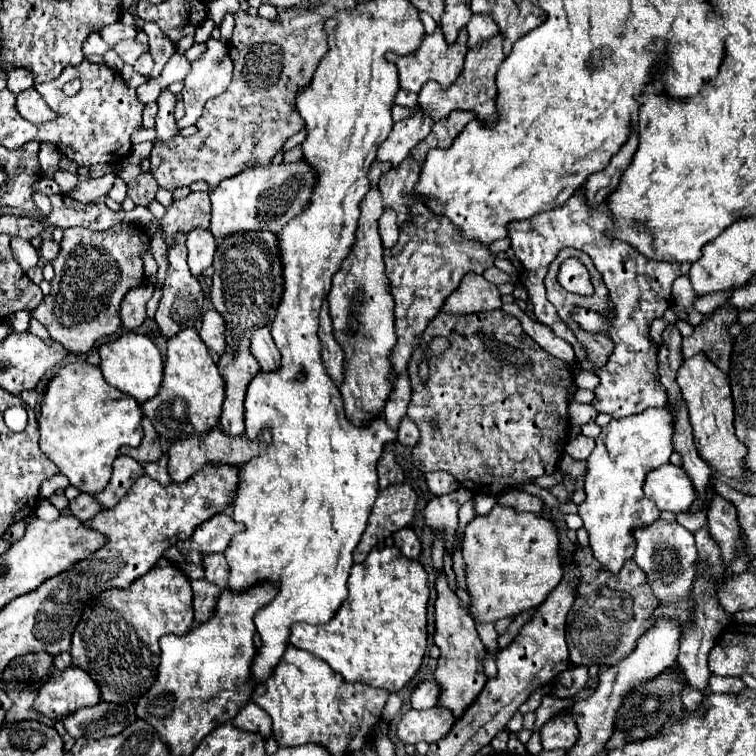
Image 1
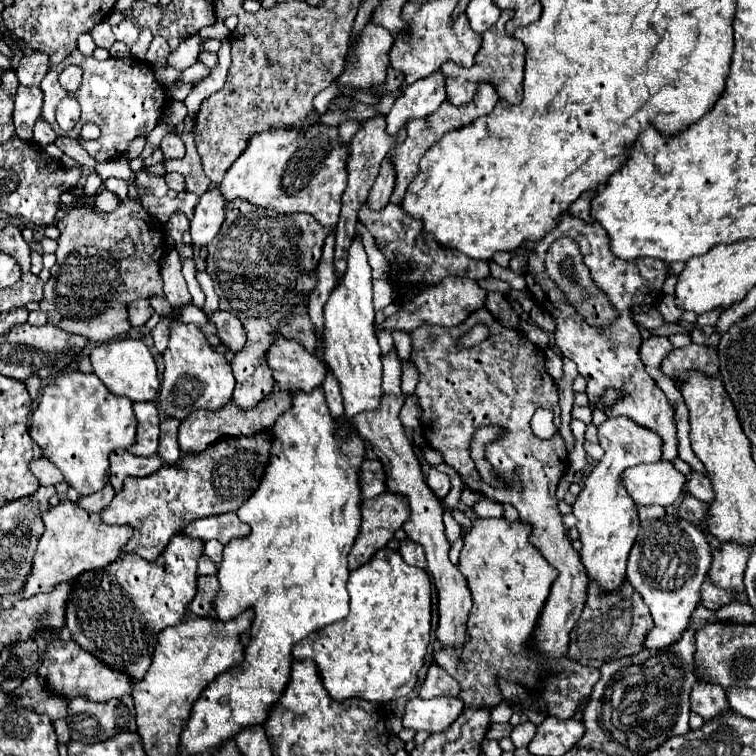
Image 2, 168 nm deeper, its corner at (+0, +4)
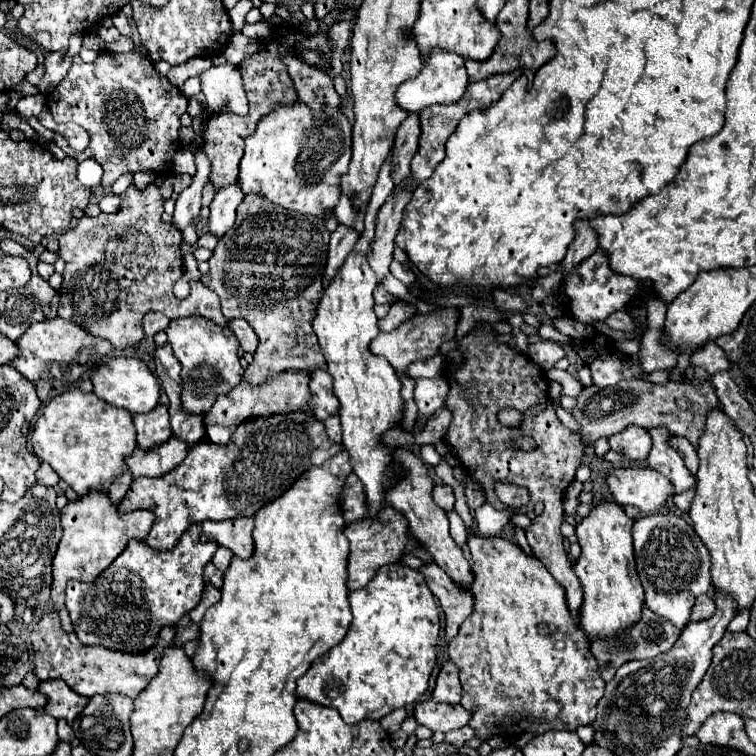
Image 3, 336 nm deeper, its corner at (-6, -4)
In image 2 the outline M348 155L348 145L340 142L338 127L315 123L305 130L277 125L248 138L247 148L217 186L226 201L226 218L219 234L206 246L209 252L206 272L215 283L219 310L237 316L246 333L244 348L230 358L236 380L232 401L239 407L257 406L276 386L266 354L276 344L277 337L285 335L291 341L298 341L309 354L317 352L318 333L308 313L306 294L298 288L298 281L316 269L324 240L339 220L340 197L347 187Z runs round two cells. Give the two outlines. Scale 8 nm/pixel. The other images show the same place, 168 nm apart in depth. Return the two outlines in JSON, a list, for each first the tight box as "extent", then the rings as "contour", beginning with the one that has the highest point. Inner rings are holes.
[{"extent":[217,123,348,230],"contour":[[[315,123],[305,130],[277,125],[248,138],[247,148],[217,187],[226,203],[242,199],[281,214],[307,213],[333,230],[339,220],[340,197],[347,187],[348,155],[348,145],[340,142],[338,127]]]},{"extent":[206,199,330,409],"contour":[[[242,199],[226,203],[226,218],[221,230],[206,246],[209,252],[206,256],[206,272],[215,283],[214,291],[219,296],[219,310],[237,316],[246,333],[244,348],[232,354],[230,358],[232,374],[236,380],[232,396],[235,405],[244,409],[257,406],[276,386],[266,354],[276,344],[277,337],[285,335],[291,341],[298,341],[309,354],[316,354],[318,333],[308,313],[306,294],[298,288],[298,281],[301,276],[316,269],[329,232],[330,228],[320,225],[320,222],[316,222],[315,218],[307,213],[281,214],[272,208],[254,206],[248,200]]]}]

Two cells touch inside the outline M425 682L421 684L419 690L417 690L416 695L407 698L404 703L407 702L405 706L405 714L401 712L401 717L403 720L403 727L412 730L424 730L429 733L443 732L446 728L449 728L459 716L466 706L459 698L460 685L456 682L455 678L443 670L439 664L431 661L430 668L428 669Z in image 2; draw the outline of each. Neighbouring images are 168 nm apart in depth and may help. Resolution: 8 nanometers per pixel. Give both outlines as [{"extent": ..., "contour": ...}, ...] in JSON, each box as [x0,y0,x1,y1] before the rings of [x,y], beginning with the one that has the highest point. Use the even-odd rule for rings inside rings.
[{"extent":[416,661,460,699],"contour":[[[431,661],[425,682],[421,684],[416,696],[421,699],[431,699],[439,696],[459,697],[460,685],[455,678],[443,670],[439,664]]]},{"extent":[401,695,466,733],"contour":[[[413,695],[404,703],[405,714],[401,712],[403,727],[412,730],[424,730],[429,733],[443,732],[449,728],[466,706],[459,697],[439,696],[421,699]]]}]

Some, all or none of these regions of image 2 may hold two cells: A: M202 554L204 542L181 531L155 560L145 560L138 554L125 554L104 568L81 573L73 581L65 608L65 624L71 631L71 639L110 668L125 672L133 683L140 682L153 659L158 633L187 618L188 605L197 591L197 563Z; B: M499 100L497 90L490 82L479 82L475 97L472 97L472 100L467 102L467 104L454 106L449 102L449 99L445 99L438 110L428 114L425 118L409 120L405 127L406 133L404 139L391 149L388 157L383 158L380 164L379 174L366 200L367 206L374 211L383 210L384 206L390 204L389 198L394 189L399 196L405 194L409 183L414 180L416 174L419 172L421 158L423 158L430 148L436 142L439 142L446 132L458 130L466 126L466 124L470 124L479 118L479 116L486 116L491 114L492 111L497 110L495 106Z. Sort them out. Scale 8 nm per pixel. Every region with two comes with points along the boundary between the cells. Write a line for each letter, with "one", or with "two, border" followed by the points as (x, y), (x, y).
A: one
B: two, border (388, 156), (394, 167), (394, 188)

